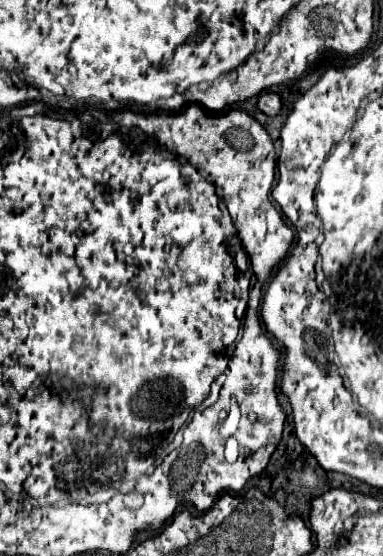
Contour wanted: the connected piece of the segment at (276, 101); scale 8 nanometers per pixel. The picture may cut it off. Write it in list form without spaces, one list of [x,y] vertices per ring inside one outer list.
[[[269,92],[269,94],[263,94],[259,98],[259,110],[265,112],[267,116],[277,116],[281,112],[281,106],[283,106],[283,100],[279,94],[275,92]]]

